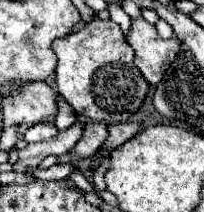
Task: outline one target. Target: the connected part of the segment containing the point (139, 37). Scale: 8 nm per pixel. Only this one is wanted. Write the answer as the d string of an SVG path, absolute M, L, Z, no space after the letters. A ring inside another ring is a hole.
M144 18L132 20L132 30L126 36L126 40L136 52L134 64L138 66L138 70L150 86L156 86L162 80L164 72L174 62L182 46L178 38L160 38L158 30Z

